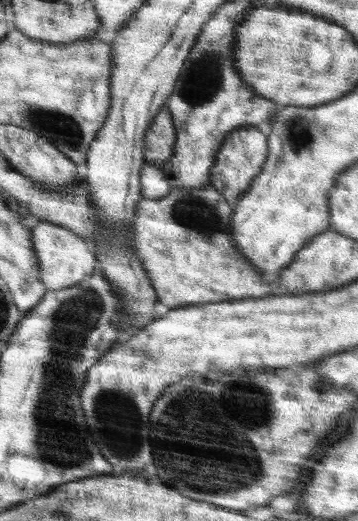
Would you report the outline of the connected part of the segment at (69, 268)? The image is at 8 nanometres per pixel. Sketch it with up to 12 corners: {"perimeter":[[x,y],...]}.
{"perimeter":[[42,220],[34,230],[46,290],[97,269],[81,235]]}

